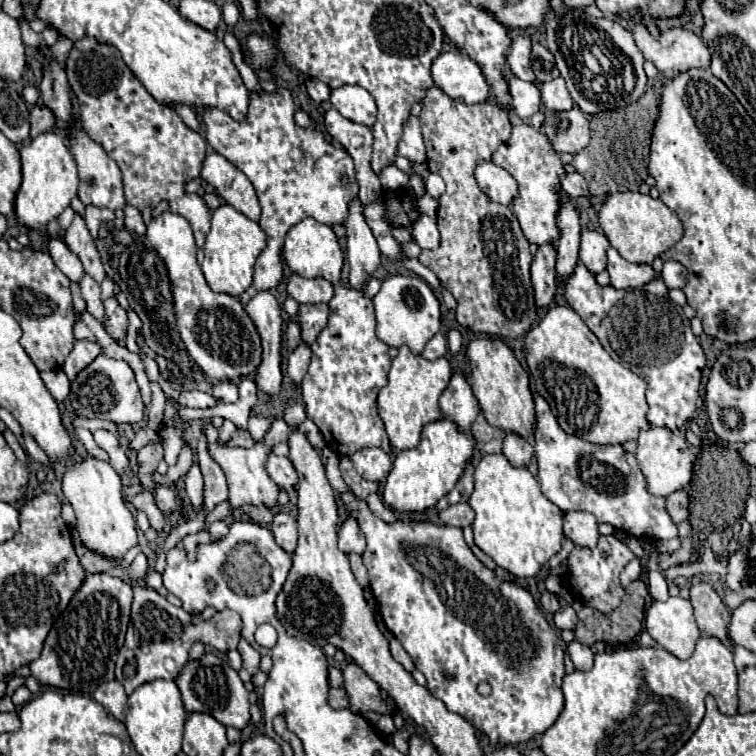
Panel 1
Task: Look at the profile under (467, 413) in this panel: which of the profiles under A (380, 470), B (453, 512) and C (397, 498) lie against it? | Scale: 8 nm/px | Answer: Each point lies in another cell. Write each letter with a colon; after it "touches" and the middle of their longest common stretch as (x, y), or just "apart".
A: apart
B: apart
C: touches (456, 425)

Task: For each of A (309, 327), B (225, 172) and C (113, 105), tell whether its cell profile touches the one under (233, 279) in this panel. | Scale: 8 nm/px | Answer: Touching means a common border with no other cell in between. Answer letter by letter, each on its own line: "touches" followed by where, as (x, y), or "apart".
A: apart
B: touches (239, 211)
C: touches (209, 230)

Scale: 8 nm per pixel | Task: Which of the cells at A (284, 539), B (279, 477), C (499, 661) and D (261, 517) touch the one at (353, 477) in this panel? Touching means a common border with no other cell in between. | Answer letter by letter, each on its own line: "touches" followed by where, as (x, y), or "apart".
A: apart
B: apart
C: touches (355, 494)
D: apart

